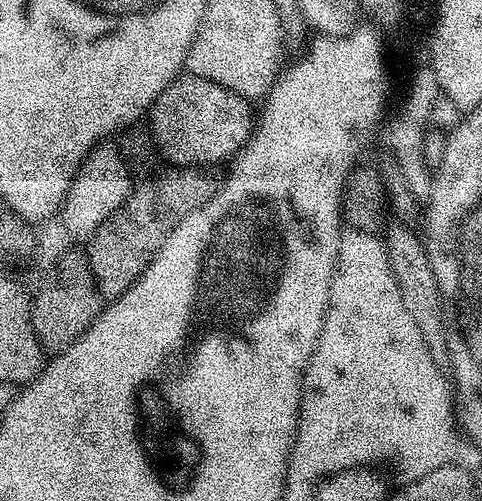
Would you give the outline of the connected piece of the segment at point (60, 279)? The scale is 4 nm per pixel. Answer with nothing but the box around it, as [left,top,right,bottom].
[31,250,102,354]

